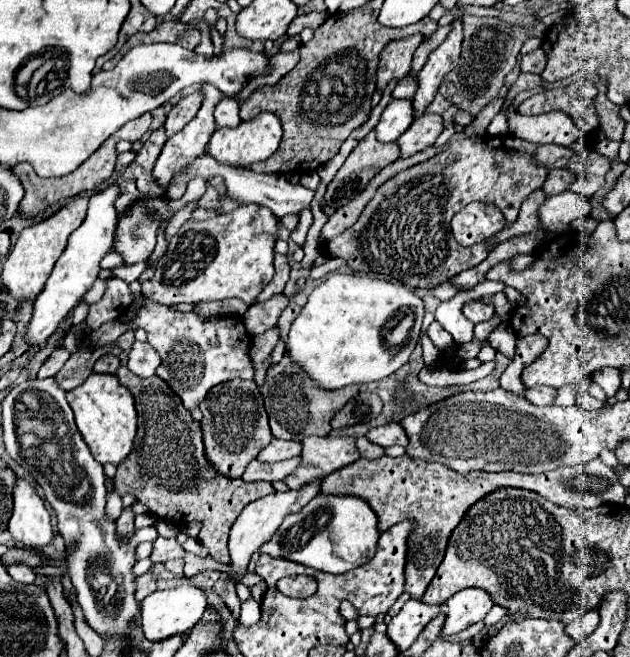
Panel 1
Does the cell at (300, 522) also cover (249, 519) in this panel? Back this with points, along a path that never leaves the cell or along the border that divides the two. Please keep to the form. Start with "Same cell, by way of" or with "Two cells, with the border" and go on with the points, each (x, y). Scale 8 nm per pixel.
Two cells, with the border (261, 547), (265, 546), (265, 543), (268, 543), (273, 538), (273, 535), (277, 534), (281, 523), (289, 515), (301, 511), (314, 498)

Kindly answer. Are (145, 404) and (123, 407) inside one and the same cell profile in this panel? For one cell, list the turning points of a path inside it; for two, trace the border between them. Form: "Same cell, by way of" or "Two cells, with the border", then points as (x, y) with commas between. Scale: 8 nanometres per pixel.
Two cells, with the border (116, 466), (122, 463), (133, 450), (138, 425), (138, 413), (135, 409), (133, 394), (119, 381), (117, 374)

